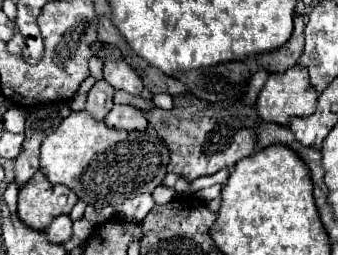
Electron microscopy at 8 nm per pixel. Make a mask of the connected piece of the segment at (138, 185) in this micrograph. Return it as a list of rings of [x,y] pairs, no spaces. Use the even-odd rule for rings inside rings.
[[[72,111],[60,127],[42,141],[40,165],[52,185],[66,185],[78,193],[86,205],[120,205],[140,193],[152,193],[166,177],[170,149],[148,125],[144,131],[110,129],[104,119],[94,119],[86,111]]]

